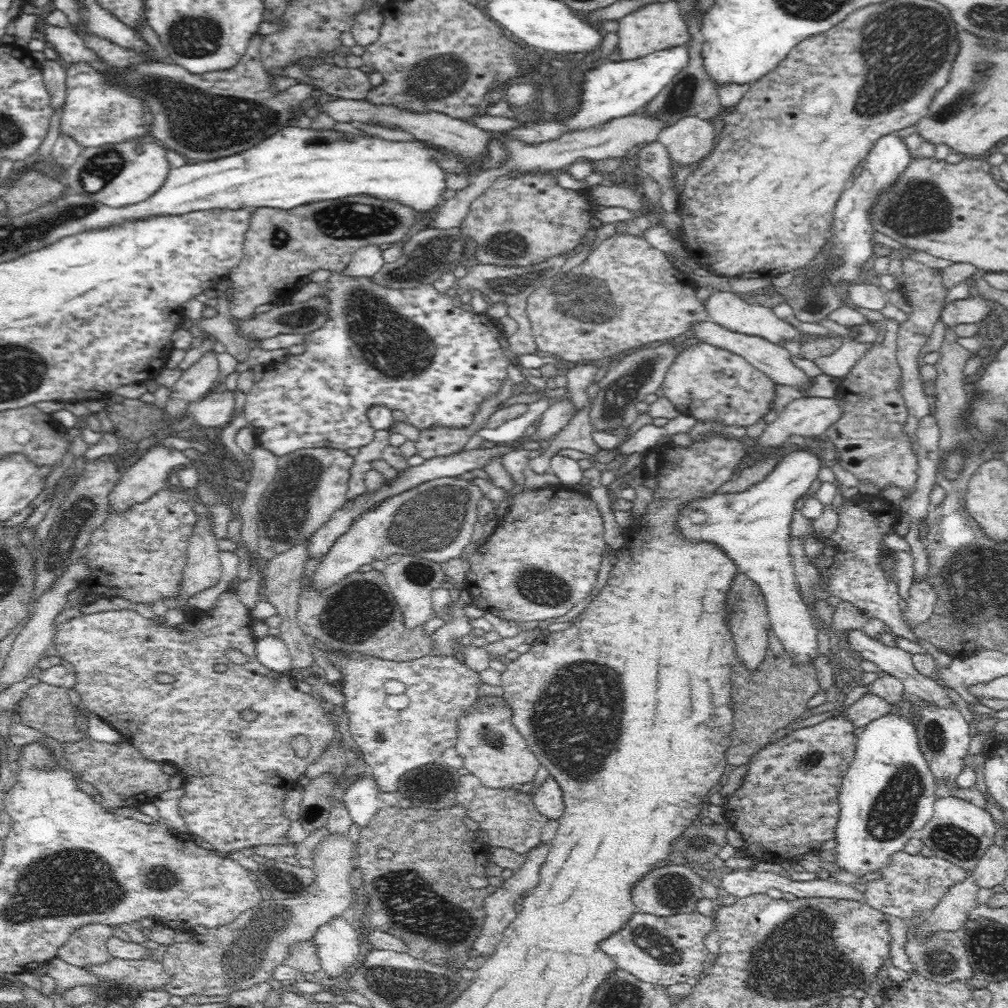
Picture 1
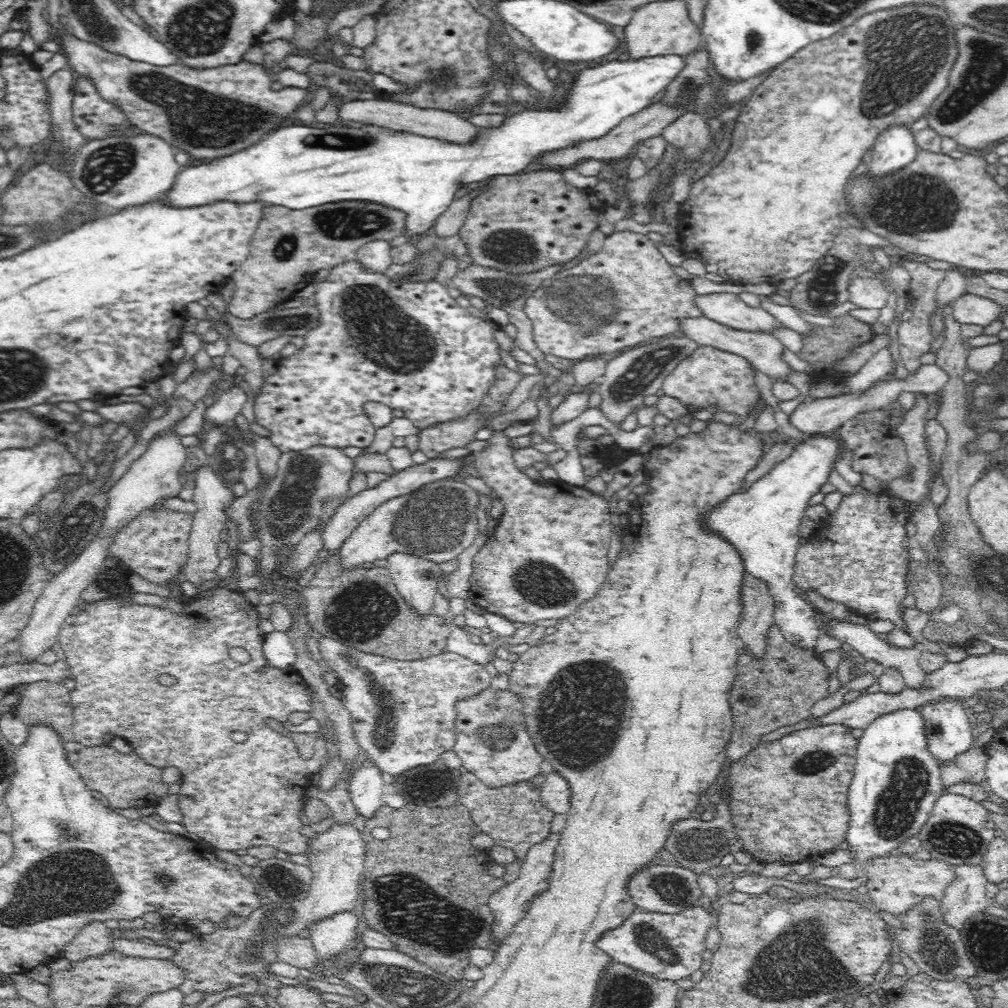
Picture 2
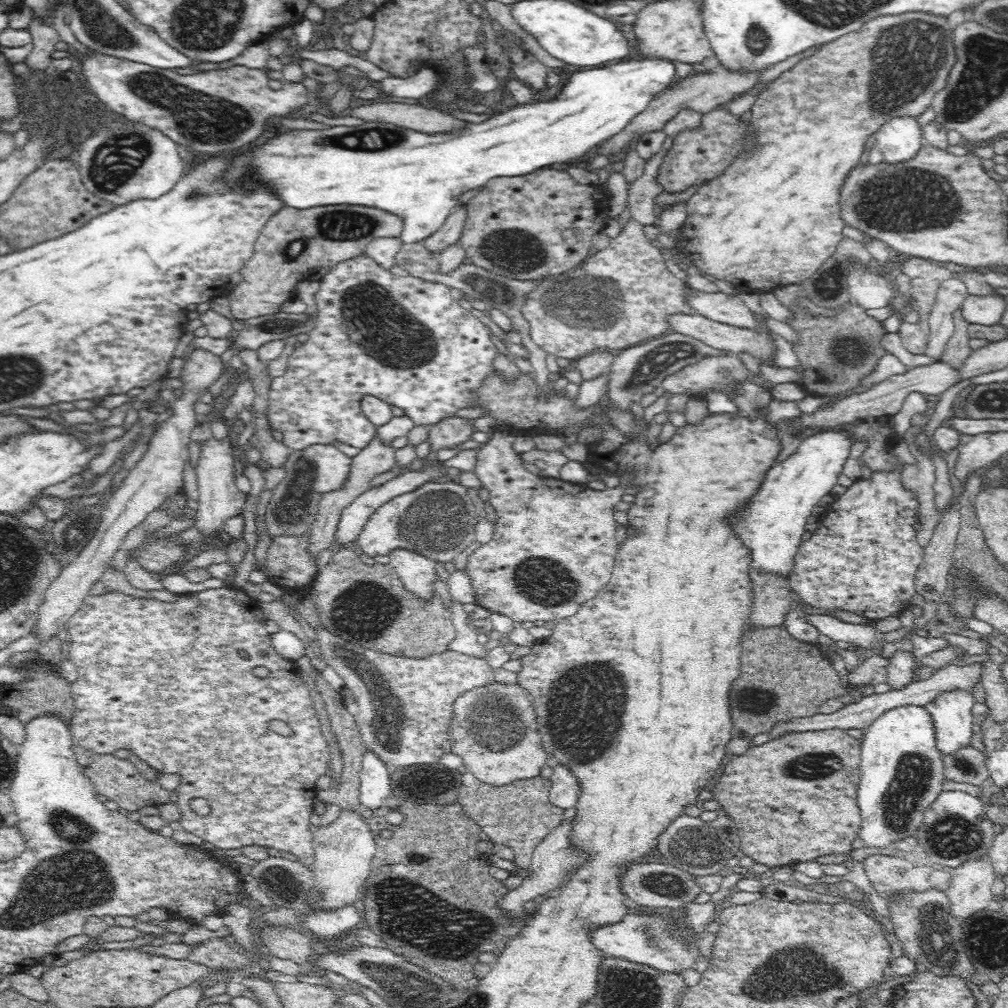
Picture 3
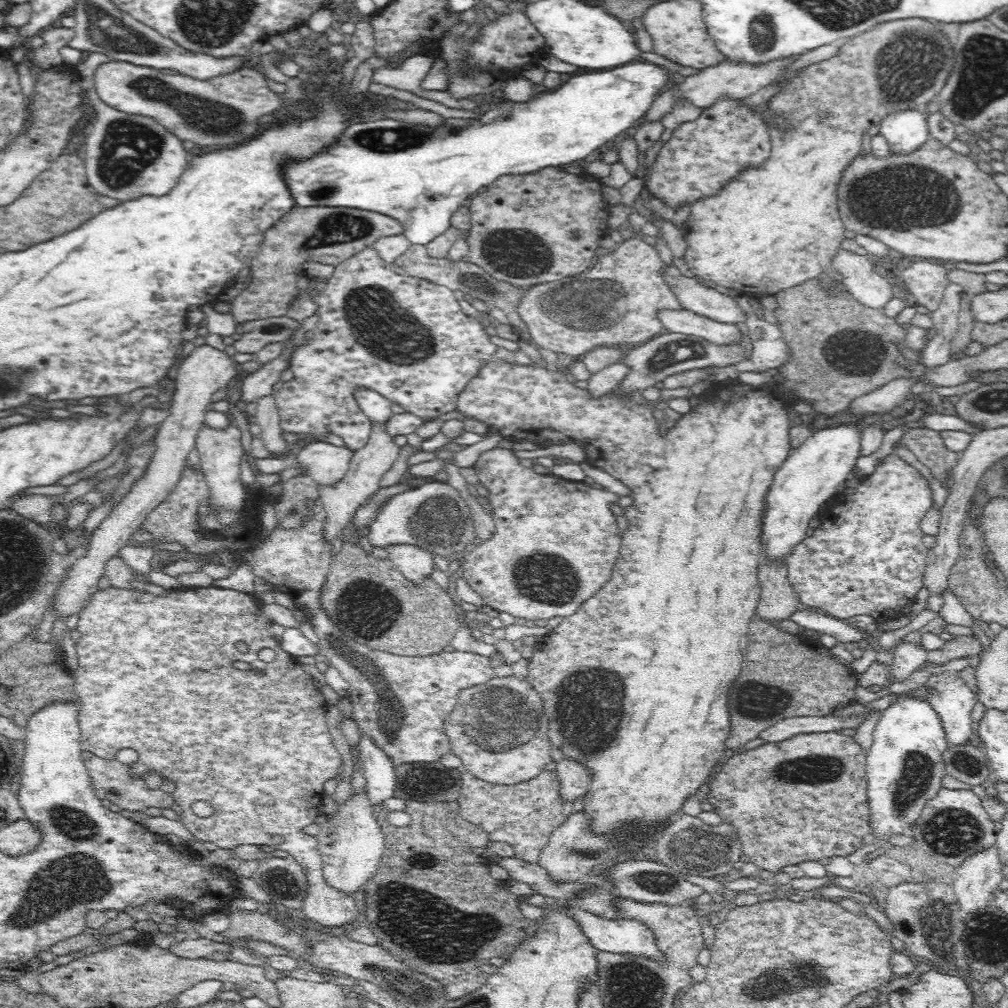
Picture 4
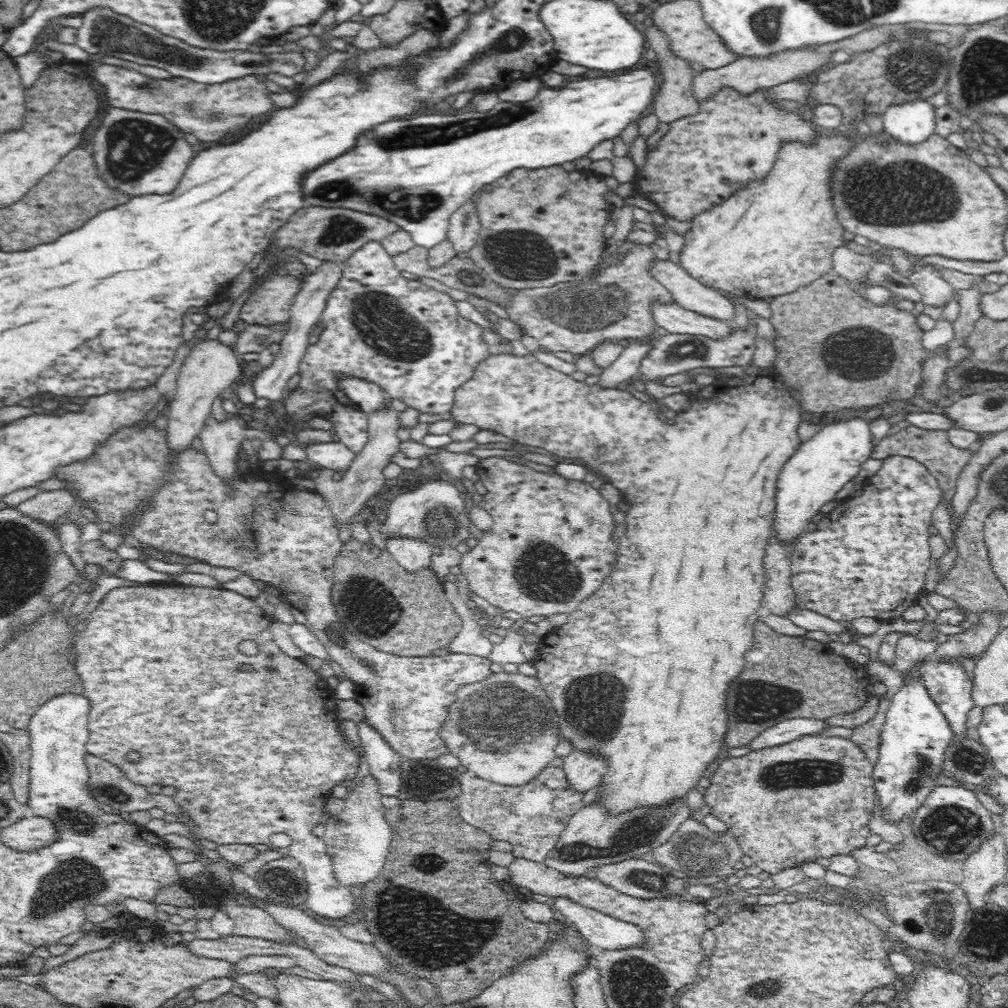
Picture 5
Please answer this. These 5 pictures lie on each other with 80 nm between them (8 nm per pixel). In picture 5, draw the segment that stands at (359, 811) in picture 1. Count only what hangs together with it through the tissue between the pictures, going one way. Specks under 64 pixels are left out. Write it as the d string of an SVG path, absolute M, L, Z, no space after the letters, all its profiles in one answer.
M358 723L358 736L368 774L380 796L398 796L403 783L402 759L367 724Z

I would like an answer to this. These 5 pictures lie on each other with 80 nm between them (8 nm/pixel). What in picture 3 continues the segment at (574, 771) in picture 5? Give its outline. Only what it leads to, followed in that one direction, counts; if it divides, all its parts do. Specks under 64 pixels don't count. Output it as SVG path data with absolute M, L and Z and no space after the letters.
M556 765L552 768L552 774L548 779L550 783L548 802L562 811L575 806L579 795L579 784L573 776L570 776L570 772L566 772L566 768Z

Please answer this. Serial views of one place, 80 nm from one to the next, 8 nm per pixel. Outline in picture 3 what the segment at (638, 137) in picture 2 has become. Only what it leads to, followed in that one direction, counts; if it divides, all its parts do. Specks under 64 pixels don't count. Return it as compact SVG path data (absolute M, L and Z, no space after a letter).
M721 65L716 66L708 73L690 76L682 84L675 84L666 89L665 93L656 98L644 112L634 116L610 138L595 144L588 154L591 156L616 156L616 154L622 154L622 152L631 149L634 140L642 136L642 134L663 130L666 122L680 114L683 109L690 109L690 111L698 112L704 116L713 112L719 105L729 103L742 94L754 92L762 85L759 83L759 78L760 72L750 72L748 75L744 75L743 73L727 71Z

